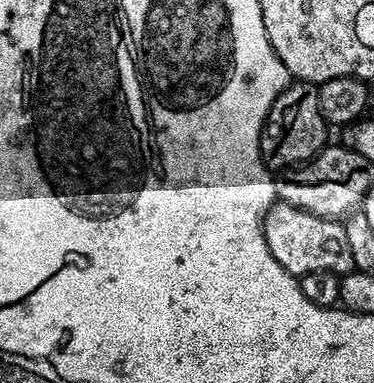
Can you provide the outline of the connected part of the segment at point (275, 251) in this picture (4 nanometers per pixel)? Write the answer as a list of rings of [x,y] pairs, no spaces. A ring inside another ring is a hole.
[[[279,200],[273,202],[262,217],[266,244],[274,260],[278,260],[286,272],[297,276],[310,272],[330,272],[341,276],[352,273],[354,259],[350,254],[343,221],[329,220]]]

